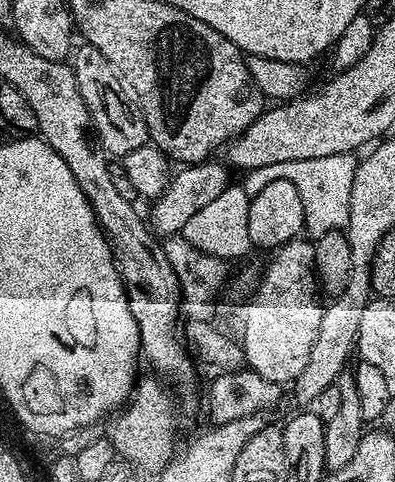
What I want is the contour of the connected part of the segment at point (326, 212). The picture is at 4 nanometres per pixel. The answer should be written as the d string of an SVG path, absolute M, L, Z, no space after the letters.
M335 154L329 157L306 158L303 161L282 161L245 172L240 184L247 195L254 196L273 181L290 181L302 200L305 232L317 239L326 232L343 230L347 226L350 192L353 189L357 162L355 154Z

